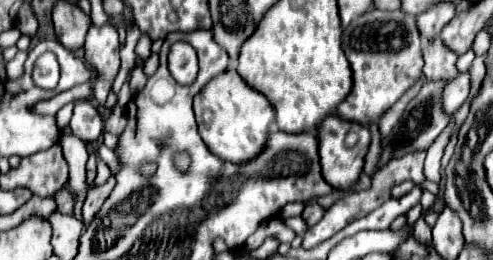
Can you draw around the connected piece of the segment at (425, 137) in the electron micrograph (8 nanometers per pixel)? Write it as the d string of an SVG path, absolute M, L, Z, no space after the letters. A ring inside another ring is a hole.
M436 80L436 82L424 82L418 96L414 100L410 100L410 104L406 106L406 112L402 116L402 122L390 132L388 138L382 140L382 160L380 160L380 166L384 166L390 158L400 158L404 156L406 152L410 150L424 150L428 148L436 136L446 128L448 124L448 114L444 112L442 108L442 92L446 88L448 80Z

